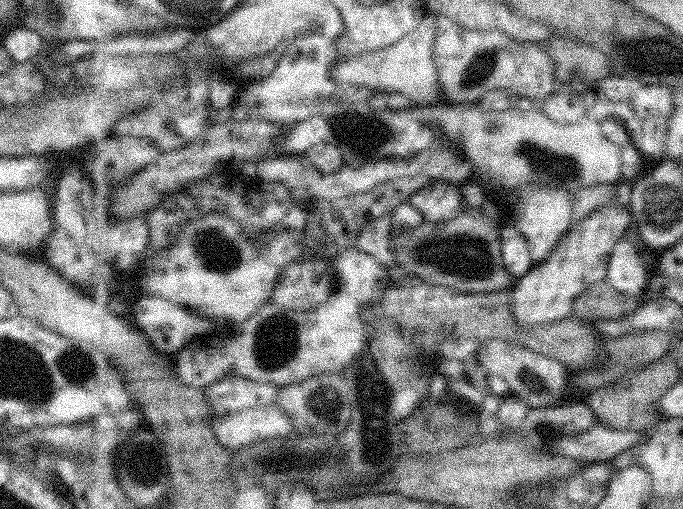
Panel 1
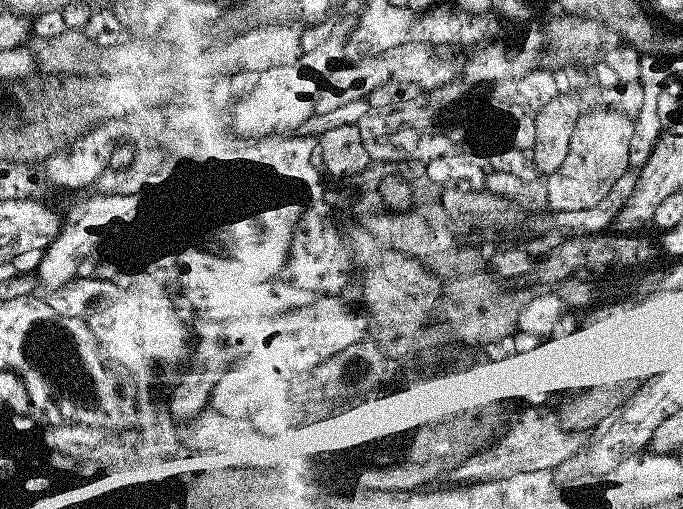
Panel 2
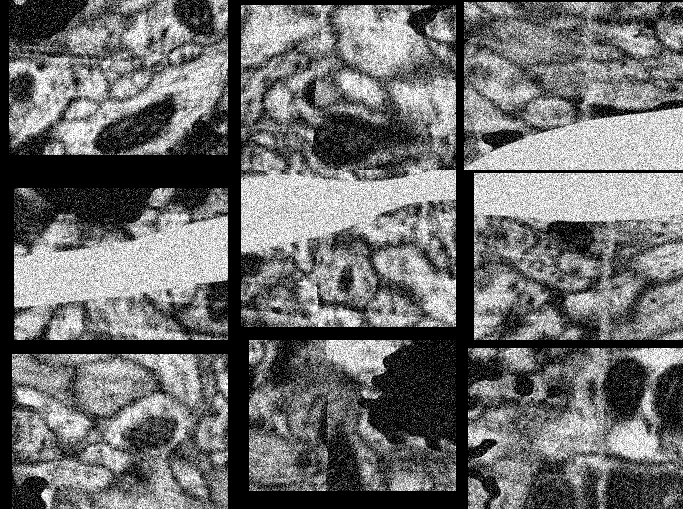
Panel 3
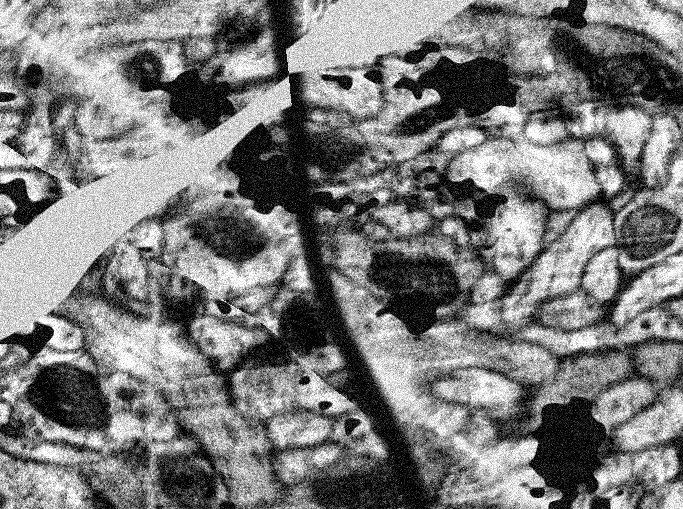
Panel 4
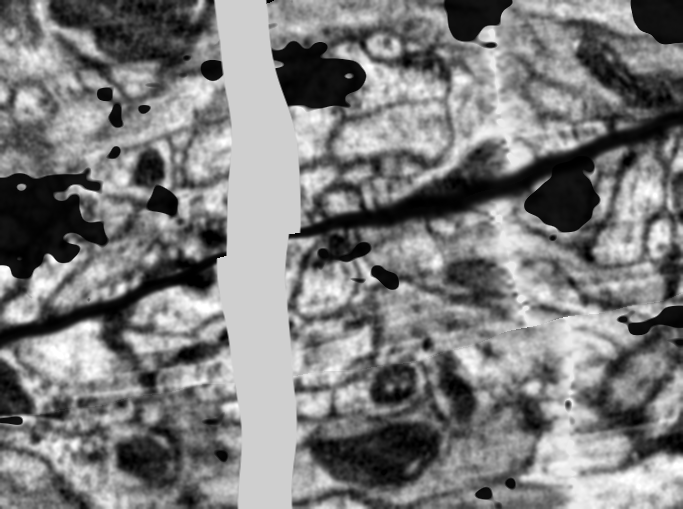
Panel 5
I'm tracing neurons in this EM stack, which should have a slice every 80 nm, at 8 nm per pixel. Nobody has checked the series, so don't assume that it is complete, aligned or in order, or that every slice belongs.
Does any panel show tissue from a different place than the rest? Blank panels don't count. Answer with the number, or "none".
none

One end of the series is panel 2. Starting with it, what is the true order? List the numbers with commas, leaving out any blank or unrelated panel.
2, 5, 4, 1, 3

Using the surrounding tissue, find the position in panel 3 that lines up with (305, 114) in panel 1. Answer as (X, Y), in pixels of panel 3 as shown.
(387, 76)

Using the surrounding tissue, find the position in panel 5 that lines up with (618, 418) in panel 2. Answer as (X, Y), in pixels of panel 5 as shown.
(639, 413)

